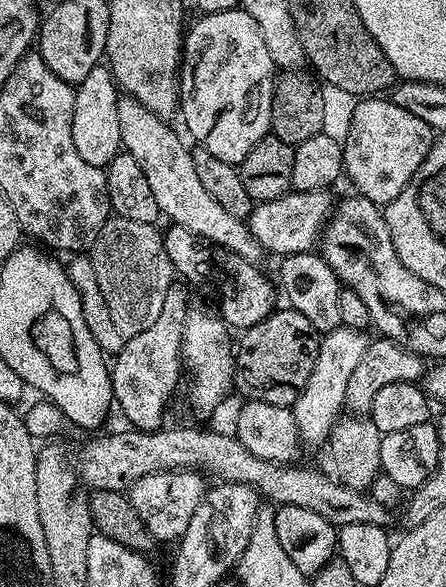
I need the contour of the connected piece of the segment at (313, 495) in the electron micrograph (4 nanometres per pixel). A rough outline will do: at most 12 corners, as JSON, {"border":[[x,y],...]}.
{"border":[[201,428],[115,432],[76,457],[90,489],[128,493],[156,472],[200,470],[340,530],[389,526],[366,491],[255,458]]}

